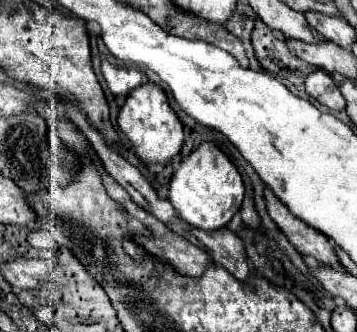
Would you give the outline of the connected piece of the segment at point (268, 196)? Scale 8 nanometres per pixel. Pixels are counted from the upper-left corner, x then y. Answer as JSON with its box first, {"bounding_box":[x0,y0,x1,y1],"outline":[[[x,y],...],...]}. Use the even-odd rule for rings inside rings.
{"bounding_box":[265,189,339,265],"outline":[[[265,189],[265,205],[271,219],[277,223],[277,227],[285,233],[285,237],[301,255],[313,257],[325,265],[339,265],[333,245],[327,241],[327,237],[317,229],[309,227],[305,221],[291,215],[291,211],[273,195],[271,189]]]}

